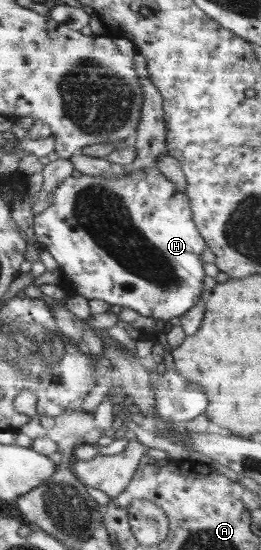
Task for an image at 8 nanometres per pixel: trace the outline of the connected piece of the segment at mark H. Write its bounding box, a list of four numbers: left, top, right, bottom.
[34,167,207,320]

